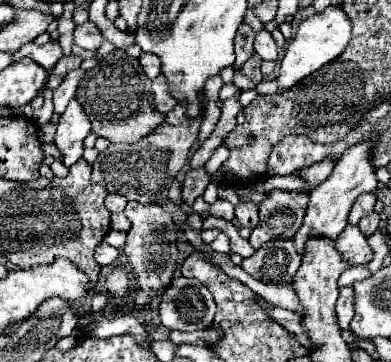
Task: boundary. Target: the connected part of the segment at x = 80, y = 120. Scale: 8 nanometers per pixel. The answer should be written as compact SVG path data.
M72 99L62 113L58 121L58 131L56 131L56 147L64 155L64 165L70 167L82 157L82 141L84 137L92 131L92 125L88 121L88 115L84 113L82 105Z

